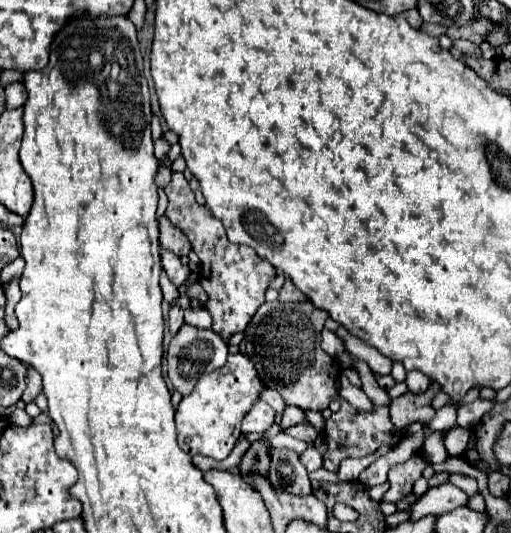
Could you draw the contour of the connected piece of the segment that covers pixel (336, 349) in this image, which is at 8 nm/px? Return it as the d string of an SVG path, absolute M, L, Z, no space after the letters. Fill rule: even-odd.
M324 328L322 334L322 349L329 354L331 357L338 357L345 350L343 341L332 331Z

